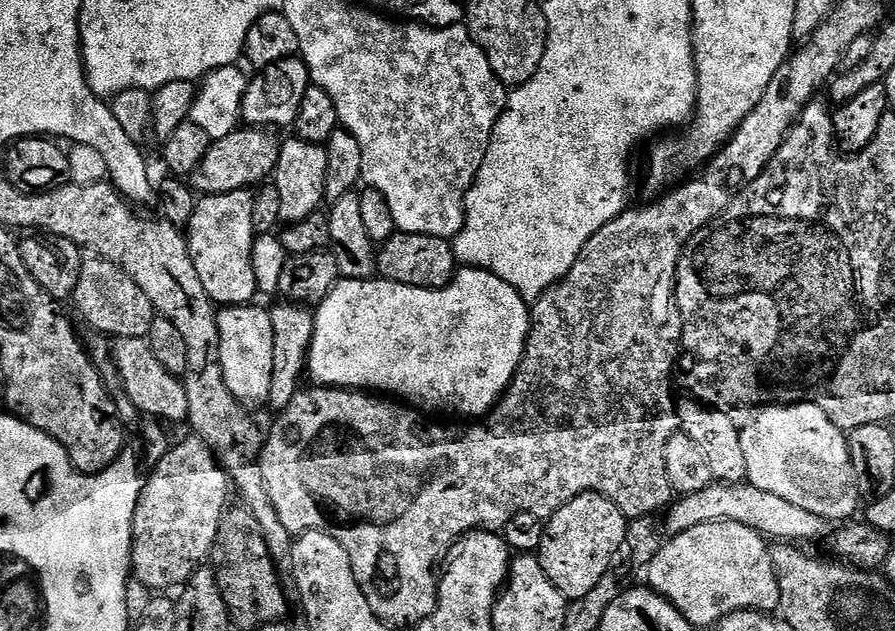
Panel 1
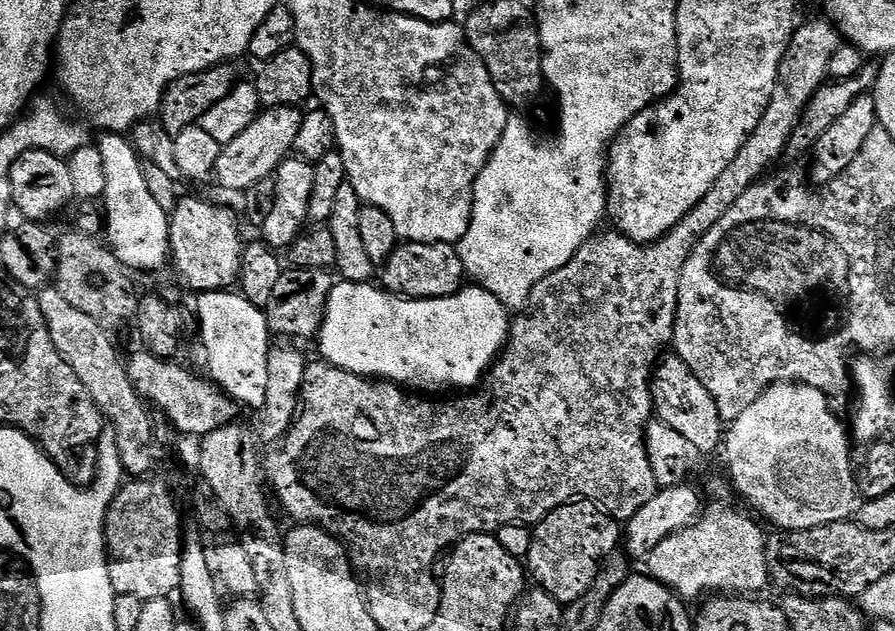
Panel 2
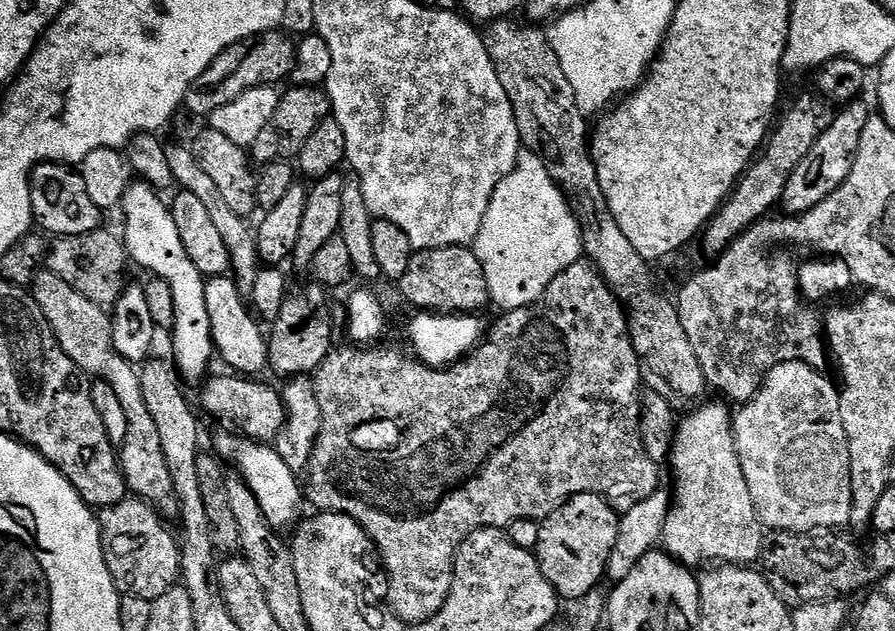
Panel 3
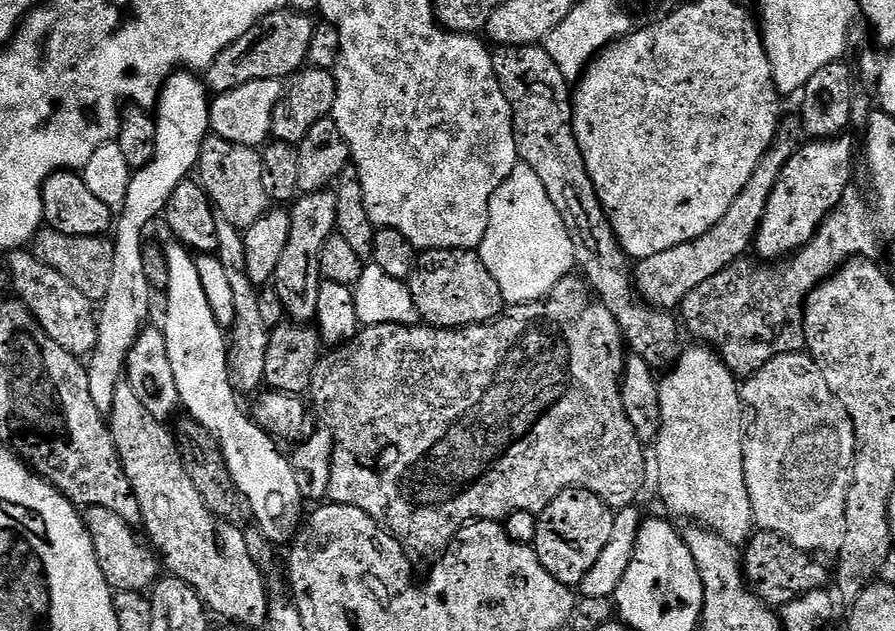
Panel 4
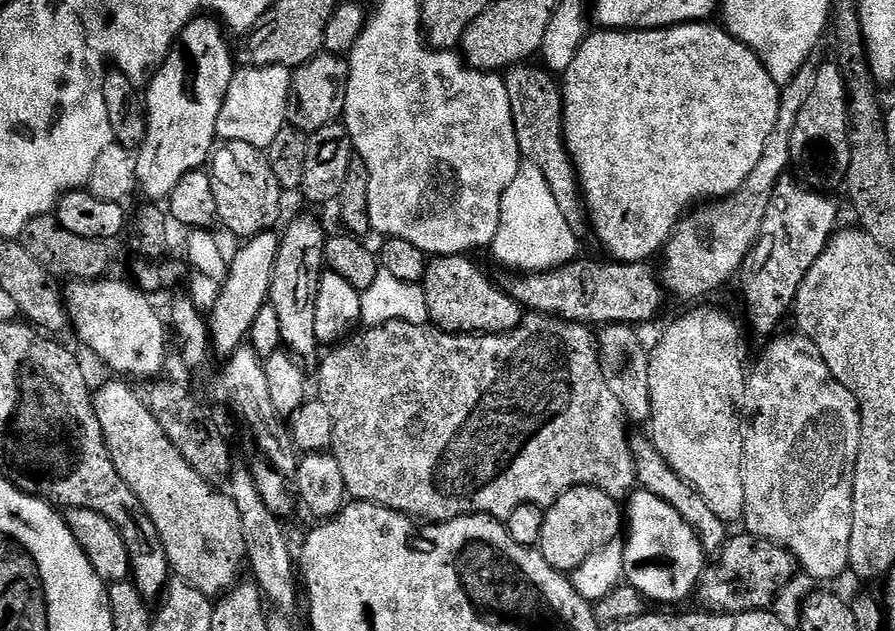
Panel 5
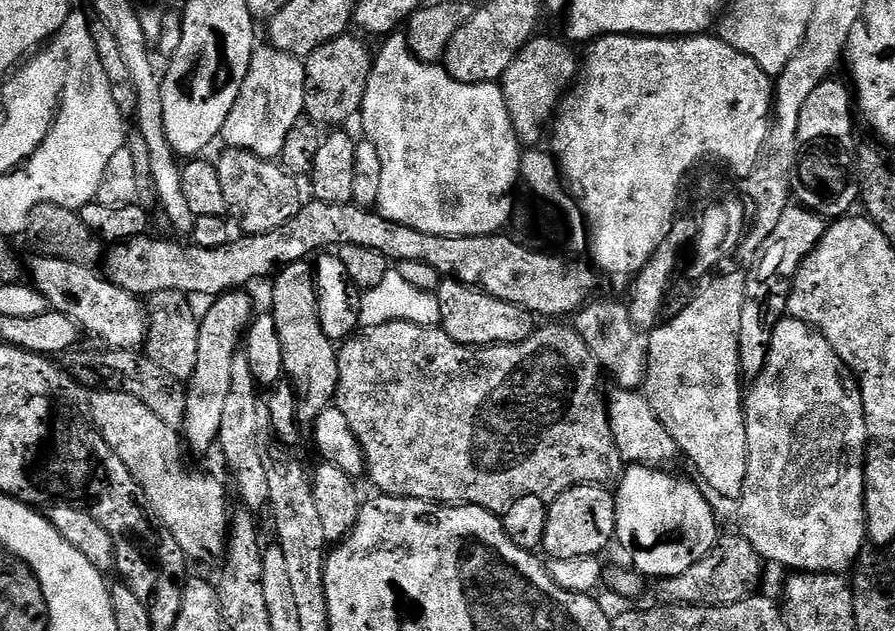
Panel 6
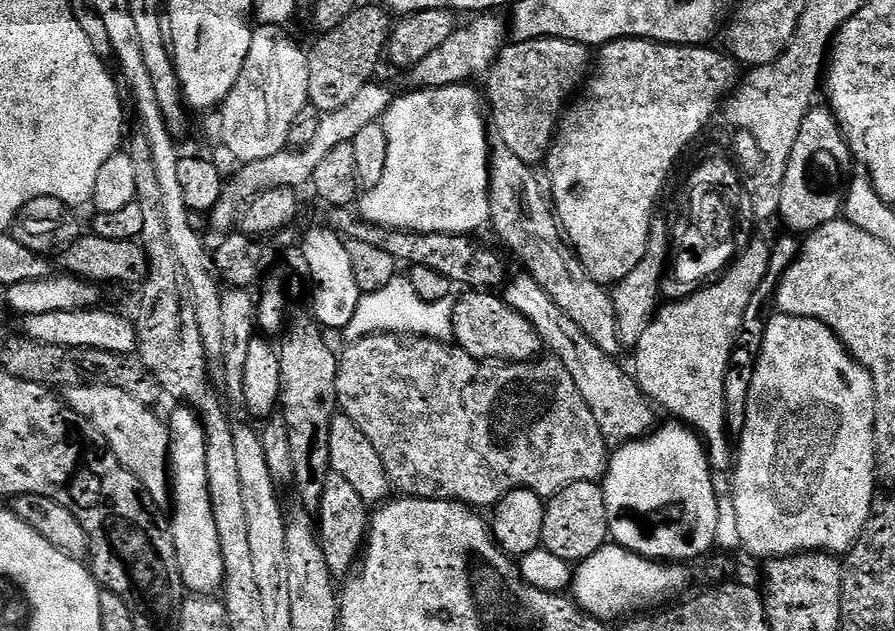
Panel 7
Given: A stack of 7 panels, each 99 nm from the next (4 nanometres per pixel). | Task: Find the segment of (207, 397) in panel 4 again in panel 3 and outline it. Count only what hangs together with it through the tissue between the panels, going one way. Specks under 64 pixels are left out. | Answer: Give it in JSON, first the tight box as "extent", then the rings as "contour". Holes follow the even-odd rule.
{"extent":[122,183,302,530],"contour":[[[129,183],[122,205],[122,239],[133,265],[136,263],[138,267],[145,268],[148,274],[170,284],[171,293],[174,294],[174,322],[170,329],[171,359],[185,381],[196,380],[207,370],[212,356],[214,358],[210,319],[206,310],[206,278],[198,270],[198,266],[190,262],[190,254],[186,254],[182,238],[178,238],[178,226],[174,226],[172,209],[165,201],[163,204],[160,198],[161,193],[148,183]],[[233,434],[234,436],[220,436],[216,440],[216,448],[229,460],[230,463],[236,464],[239,479],[247,484],[252,491],[254,498],[257,499],[258,506],[261,507],[261,512],[266,518],[266,522],[275,530],[283,530],[282,528],[289,528],[289,530],[297,527],[298,521],[301,519],[300,500],[302,504],[302,484],[298,481],[297,473],[290,470],[290,466],[286,466],[286,462],[282,462],[282,458],[278,458],[275,447],[269,446],[267,443],[257,443],[254,440],[245,438],[240,434]]]}

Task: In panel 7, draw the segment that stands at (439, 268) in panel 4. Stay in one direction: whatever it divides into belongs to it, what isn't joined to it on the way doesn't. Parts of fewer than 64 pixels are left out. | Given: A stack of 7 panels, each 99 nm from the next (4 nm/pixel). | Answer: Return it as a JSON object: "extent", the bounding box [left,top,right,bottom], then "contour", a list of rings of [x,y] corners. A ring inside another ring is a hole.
{"extent":[451,290,541,364],"contour":[[[468,290],[457,304],[451,305],[452,336],[455,343],[475,360],[527,364],[541,355],[540,335],[518,310],[514,310],[499,295],[488,290]]]}

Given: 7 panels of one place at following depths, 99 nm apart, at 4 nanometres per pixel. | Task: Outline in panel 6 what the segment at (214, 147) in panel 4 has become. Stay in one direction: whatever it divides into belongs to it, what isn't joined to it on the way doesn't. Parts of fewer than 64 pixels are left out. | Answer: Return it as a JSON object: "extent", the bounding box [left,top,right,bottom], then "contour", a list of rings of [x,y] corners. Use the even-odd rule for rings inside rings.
{"extent":[216,147,304,235],"contour":[[[227,147],[223,151],[216,165],[226,197],[227,213],[238,222],[245,235],[276,229],[301,209],[304,197],[299,181],[281,165],[240,148]]]}

